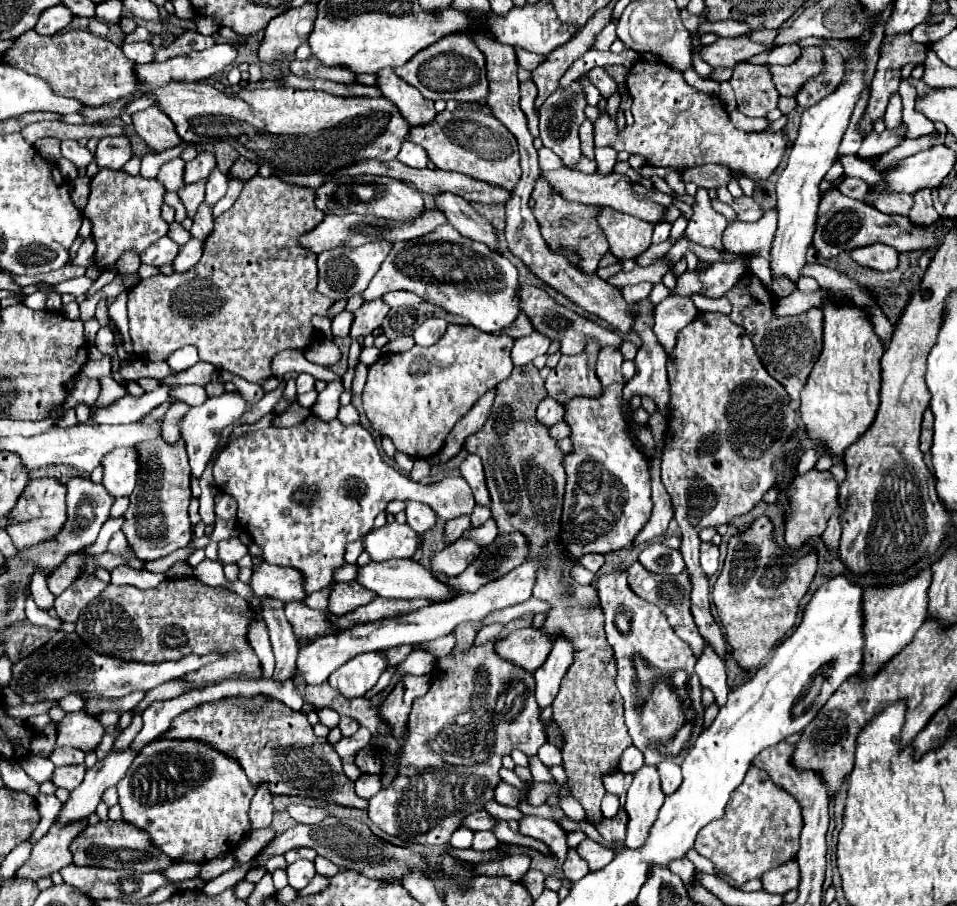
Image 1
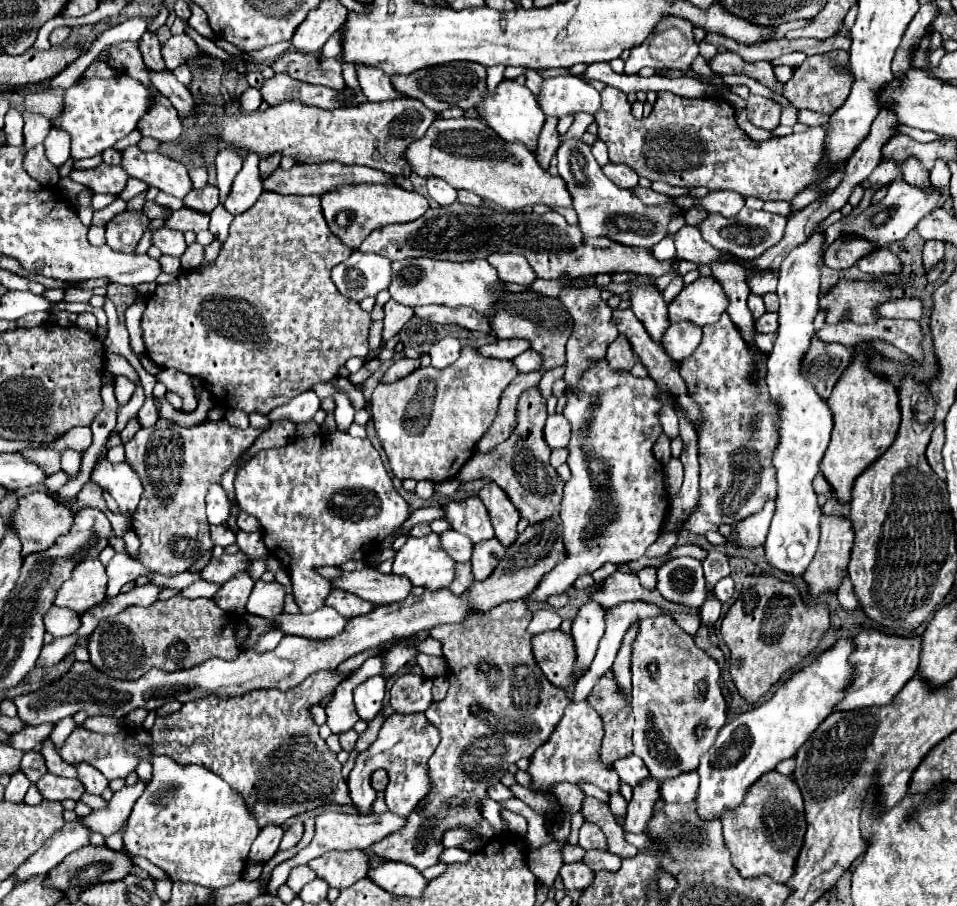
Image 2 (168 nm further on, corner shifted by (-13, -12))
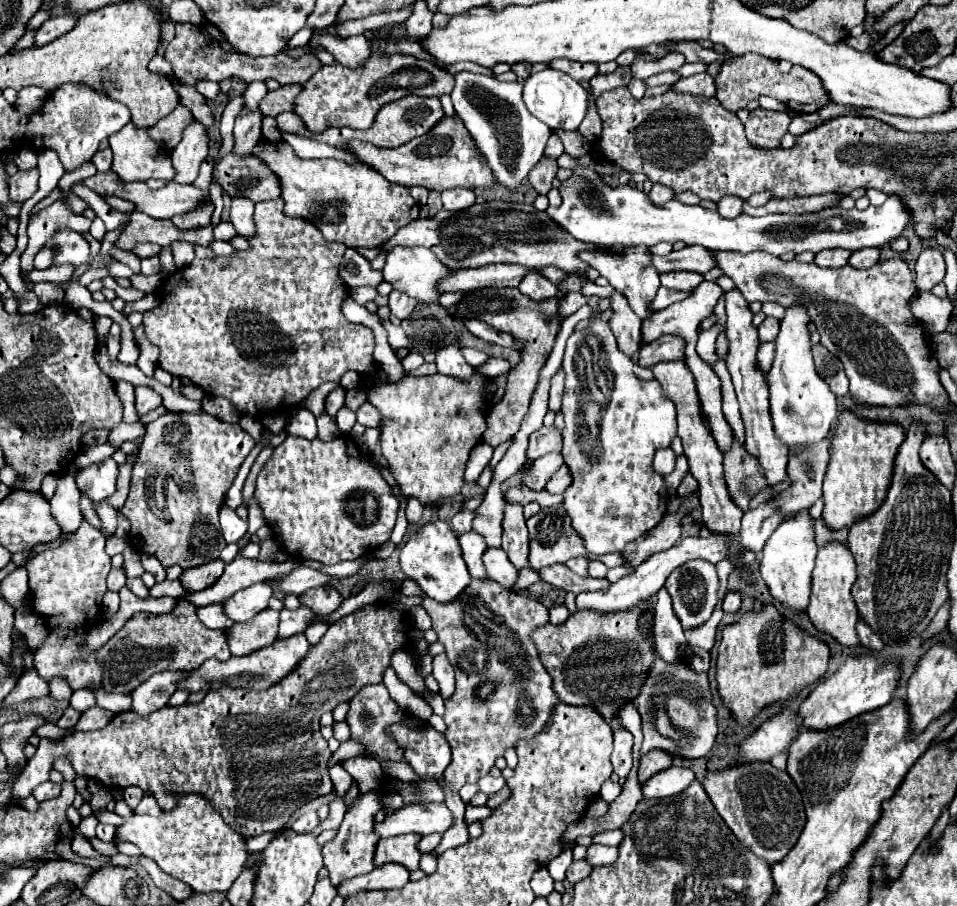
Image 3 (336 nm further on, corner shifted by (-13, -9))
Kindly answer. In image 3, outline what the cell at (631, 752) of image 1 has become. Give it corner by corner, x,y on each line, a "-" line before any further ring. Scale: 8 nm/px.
626,729
614,731
612,765
618,777
626,777
632,769
632,735

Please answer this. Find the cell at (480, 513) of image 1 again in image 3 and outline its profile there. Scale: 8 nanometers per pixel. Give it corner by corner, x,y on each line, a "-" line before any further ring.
488,549
484,553
484,565
488,569
488,577
500,583
504,589
512,589
518,579
518,569
510,563
508,555
502,549

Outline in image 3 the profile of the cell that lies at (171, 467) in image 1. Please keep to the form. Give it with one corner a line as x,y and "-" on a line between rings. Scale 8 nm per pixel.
168,413
148,423
138,461
134,465
130,495
120,509
130,521
130,533
126,537
128,545
138,553
154,555
164,567
180,565
182,569
188,569
218,559
220,551
226,547
226,541
220,537
218,511
252,447
254,439
242,431
240,425
224,423
206,413

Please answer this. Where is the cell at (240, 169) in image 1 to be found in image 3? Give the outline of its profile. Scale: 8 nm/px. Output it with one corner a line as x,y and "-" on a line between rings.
264,117
262,135
264,135
264,139
266,139
266,141
272,141
272,143
276,143
276,141
280,141
280,139
282,139
282,137
280,137
280,129
278,129
278,125
276,125
276,119
274,119
274,117

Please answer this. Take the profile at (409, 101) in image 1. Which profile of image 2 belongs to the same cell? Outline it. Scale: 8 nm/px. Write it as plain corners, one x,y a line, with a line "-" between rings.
360,68
358,80
362,86
362,92
372,102
384,102
384,100
396,100
396,98
408,98
406,94
400,94
388,76
382,72
376,72
376,68

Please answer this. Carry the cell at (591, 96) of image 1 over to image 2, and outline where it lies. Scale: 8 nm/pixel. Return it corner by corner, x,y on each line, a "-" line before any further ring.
558,76
544,80
538,104
546,116
566,116
570,112
596,114
600,110
600,92
578,76

